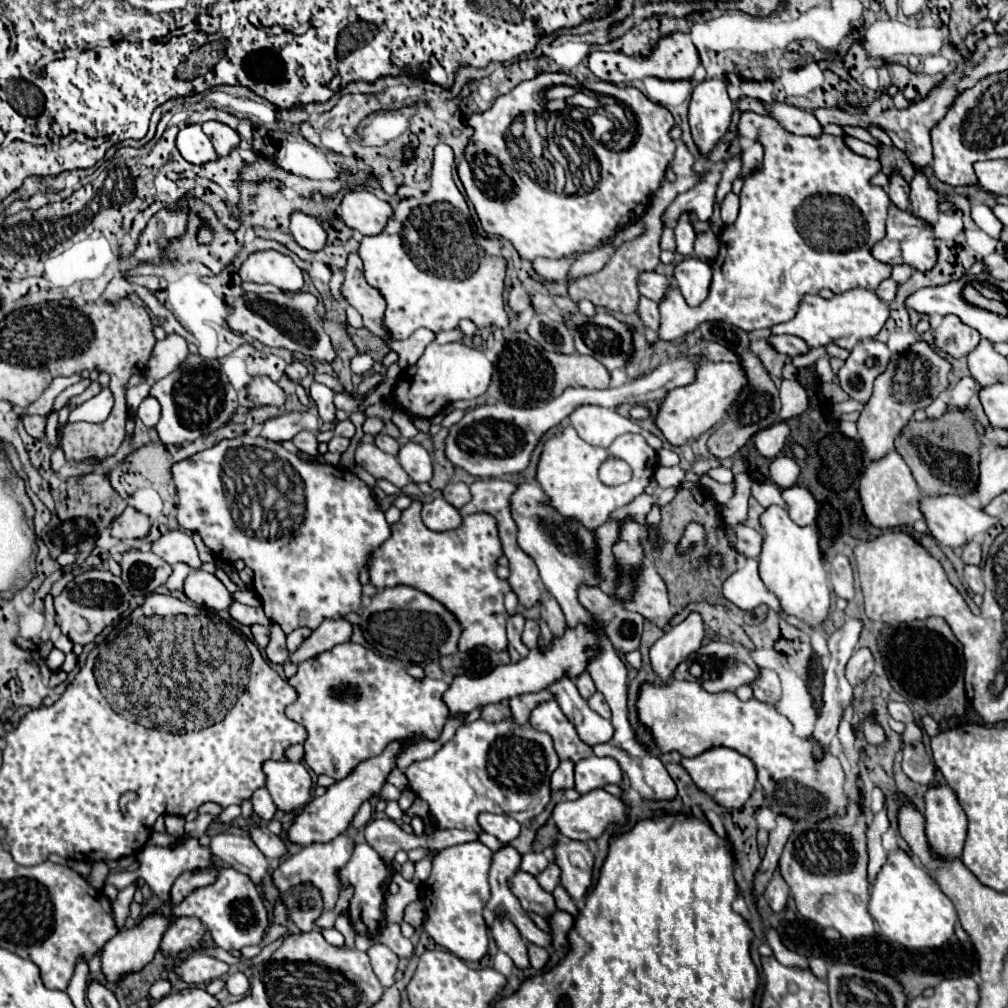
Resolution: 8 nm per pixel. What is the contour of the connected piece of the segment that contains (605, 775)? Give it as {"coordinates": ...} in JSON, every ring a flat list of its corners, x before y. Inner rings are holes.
{"coordinates":[[590,756,576,762,576,792,586,794,596,788,604,788,606,784,620,784,622,770,614,758,598,758]]}

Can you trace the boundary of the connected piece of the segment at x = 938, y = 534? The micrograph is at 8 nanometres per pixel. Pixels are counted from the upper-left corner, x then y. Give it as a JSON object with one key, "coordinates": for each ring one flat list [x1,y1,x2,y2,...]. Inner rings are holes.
{"coordinates":[[942,494,942,496,922,496,920,498,920,510,924,514,924,520,928,524,930,534,940,542,940,546,962,546,970,540,974,540,976,536,984,534,990,526,994,526,998,522,998,518,986,514,980,508,970,506,962,496,954,496,954,494]]}

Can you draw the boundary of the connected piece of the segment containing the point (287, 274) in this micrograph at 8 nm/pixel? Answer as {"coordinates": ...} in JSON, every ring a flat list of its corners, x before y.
{"coordinates":[[276,250,252,252,238,274,244,282,274,284,284,292,298,292,304,284,302,270,296,266,292,256,280,254]]}

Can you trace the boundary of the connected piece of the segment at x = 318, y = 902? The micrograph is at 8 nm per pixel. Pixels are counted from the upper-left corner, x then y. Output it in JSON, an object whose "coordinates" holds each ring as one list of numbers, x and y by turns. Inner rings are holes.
{"coordinates":[[296,886,290,894,284,896,288,910,290,910,290,920,302,930,302,932,312,932,314,930,314,920,322,914,322,898,320,892,310,886]]}

